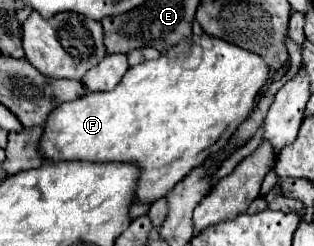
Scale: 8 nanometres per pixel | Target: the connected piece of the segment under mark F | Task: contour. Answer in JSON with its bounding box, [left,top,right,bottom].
[41,36,269,204]

